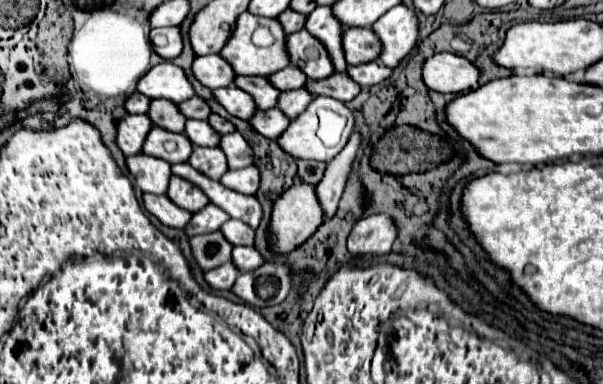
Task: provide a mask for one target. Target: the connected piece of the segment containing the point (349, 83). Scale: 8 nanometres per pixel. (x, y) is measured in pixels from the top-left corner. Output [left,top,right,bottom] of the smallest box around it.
[307,74,361,102]

